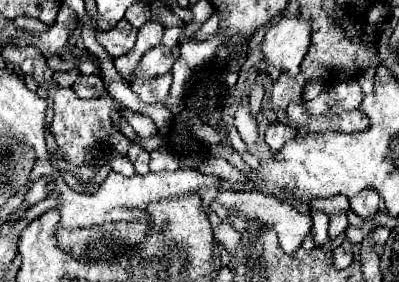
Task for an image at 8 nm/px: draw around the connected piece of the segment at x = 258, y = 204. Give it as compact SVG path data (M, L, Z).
M220 191L216 193L218 201L222 205L228 207L230 215L242 217L242 219L252 219L256 223L260 223L262 227L270 227L274 229L274 233L278 235L278 245L280 249L284 249L286 253L294 253L296 249L300 249L302 241L306 235L310 235L312 229L312 219L304 213L300 213L294 205L286 203L286 201L278 201L272 195L264 195L260 191Z

